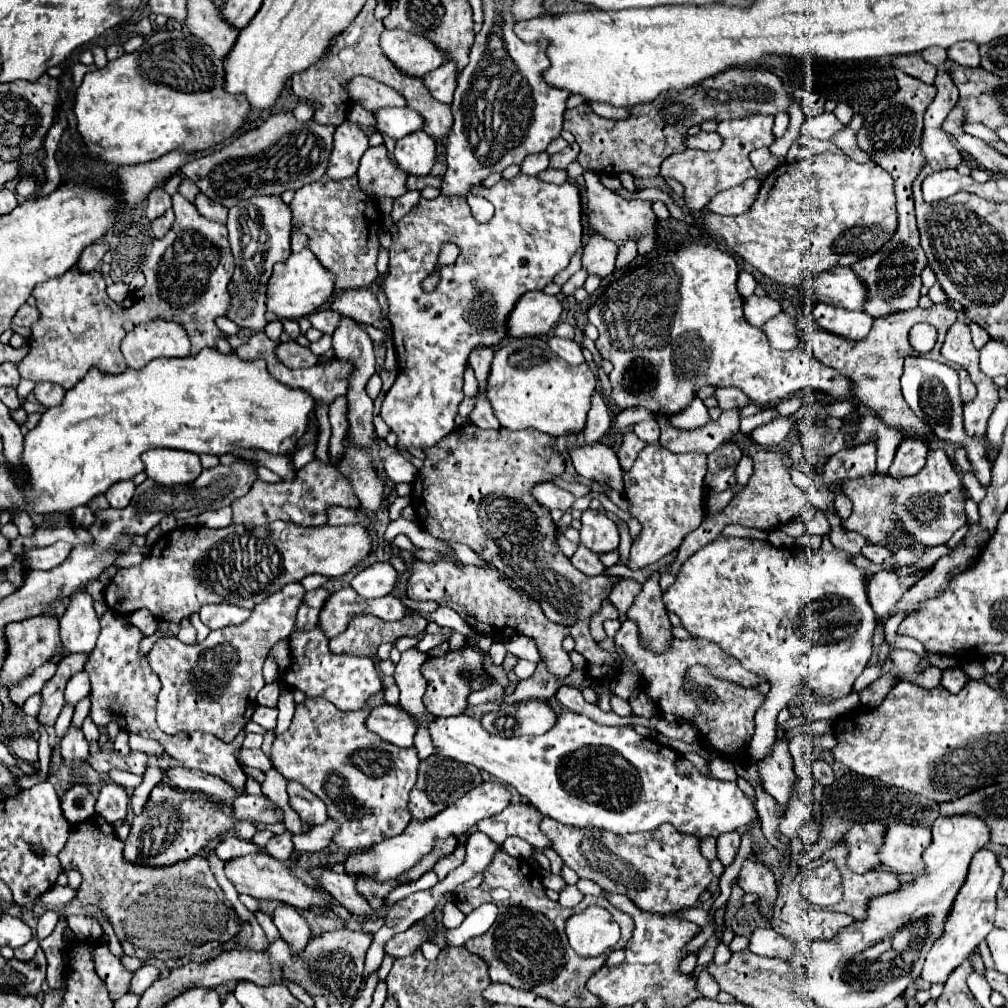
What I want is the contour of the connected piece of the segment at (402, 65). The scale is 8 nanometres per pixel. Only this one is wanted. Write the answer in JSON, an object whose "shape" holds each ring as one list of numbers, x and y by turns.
{"shape":[[385,30,381,34,381,50,399,70,419,78,445,62,445,56,431,40,405,30]]}

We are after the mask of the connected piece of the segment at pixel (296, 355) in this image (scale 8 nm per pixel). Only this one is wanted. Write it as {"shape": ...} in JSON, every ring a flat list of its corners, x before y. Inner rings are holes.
{"shape":[[297,342,279,344,277,356,287,368,309,368,309,366,315,366,319,362,319,358,309,348,299,346]]}

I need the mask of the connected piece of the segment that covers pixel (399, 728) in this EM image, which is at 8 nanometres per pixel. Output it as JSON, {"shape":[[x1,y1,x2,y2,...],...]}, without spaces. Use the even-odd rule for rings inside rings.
{"shape":[[389,704,379,706,371,712,367,718,367,728,399,748,411,748,417,734,417,724,411,720,411,716,399,706]]}

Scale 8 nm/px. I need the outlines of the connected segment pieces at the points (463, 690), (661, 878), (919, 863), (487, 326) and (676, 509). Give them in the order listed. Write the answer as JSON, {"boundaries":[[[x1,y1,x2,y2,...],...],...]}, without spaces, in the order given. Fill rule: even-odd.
{"boundaries":[[[465,648,463,652,447,652,439,658,427,658,421,666,421,674,427,680,427,692,425,692,425,708,433,712,435,716,457,716,463,714,467,708,467,696,469,696,469,682,459,676,461,670,469,670,471,678,477,678,483,672,483,654]],[[543,818,541,830,551,838,553,850,579,878,593,880,607,892,627,894,645,912,669,914,691,908,713,880,709,860,699,852,699,840,675,832,671,824,661,824,655,832,615,836,599,828,575,828]],[[891,824,885,834,885,844,879,852,883,866,897,872,923,876,923,852,931,844,931,830,913,824]],[[519,172,511,180,501,178,491,188,477,184,471,192,487,198,495,206,495,214,489,222,475,222,465,196,437,196,433,200,421,198,415,208,395,224,397,234,393,236,393,244,389,248,389,272,383,278,383,294,389,304,397,366,403,370,399,370,395,384,385,394,381,418,397,434,397,444,401,448,435,446,455,428,457,406,463,400,463,372,469,354,477,346,499,346,507,336,507,316,511,314,511,308,515,308,515,300,519,300,523,292,543,290,551,284,581,246,581,196,577,184,565,182,555,186,539,180,537,176],[445,242,455,242,461,248,461,254,453,266,437,264,439,248],[435,272,439,272,437,288,433,292,425,292,421,282],[475,302,479,302,479,318,473,316]],[[647,444,633,468,623,474,625,498,629,500,629,512,639,520,641,532,633,538,629,568,639,570,647,564,661,560,663,556,677,550,683,538,697,530,705,518,703,500,703,478,707,474,707,454,687,452,675,454,661,444]]]}

